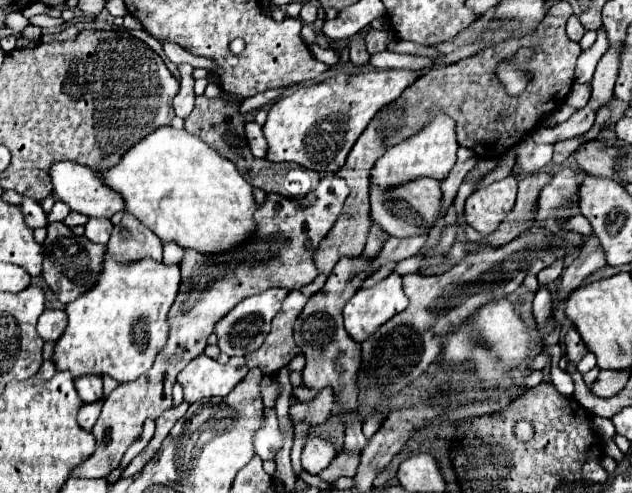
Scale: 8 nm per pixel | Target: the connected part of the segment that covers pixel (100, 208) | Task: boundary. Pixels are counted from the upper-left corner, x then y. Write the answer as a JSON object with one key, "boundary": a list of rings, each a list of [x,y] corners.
{"boundary":[[[57,161],[49,169],[49,177],[51,177],[51,185],[53,185],[53,195],[59,201],[63,201],[65,205],[69,205],[71,211],[83,213],[87,217],[107,217],[107,219],[111,219],[111,215],[125,209],[125,203],[123,203],[121,195],[111,191],[109,187],[105,187],[103,181],[99,179],[99,175],[85,165],[77,165],[73,161]]]}

